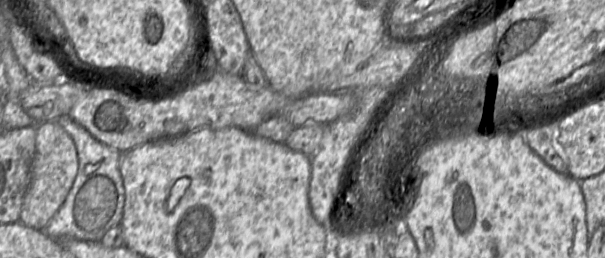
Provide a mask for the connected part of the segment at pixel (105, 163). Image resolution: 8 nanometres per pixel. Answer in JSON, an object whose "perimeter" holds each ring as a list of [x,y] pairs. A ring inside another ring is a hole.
{"perimeter":[[[62,115],[57,120],[51,120],[56,121],[72,138],[76,150],[77,150],[77,156],[78,156],[78,171],[76,174],[76,177],[74,179],[74,182],[72,184],[72,187],[70,191],[68,192],[68,195],[66,196],[66,199],[64,200],[61,207],[58,209],[58,211],[55,213],[55,215],[51,218],[51,220],[46,225],[44,232],[49,235],[50,237],[54,239],[65,239],[65,238],[74,238],[77,240],[82,241],[91,241],[91,242],[100,242],[104,234],[113,226],[119,225],[122,220],[123,215],[123,206],[125,201],[125,190],[123,186],[123,179],[120,173],[120,160],[121,160],[121,152],[117,149],[113,149],[108,147],[107,145],[101,143],[96,138],[94,138],[83,126],[75,122],[69,115]]]}

